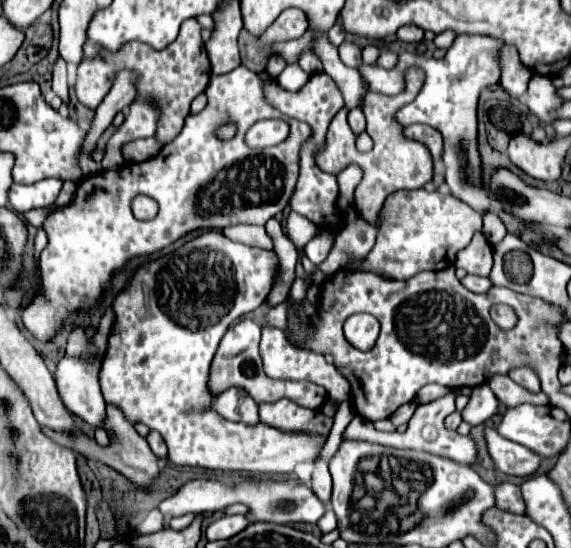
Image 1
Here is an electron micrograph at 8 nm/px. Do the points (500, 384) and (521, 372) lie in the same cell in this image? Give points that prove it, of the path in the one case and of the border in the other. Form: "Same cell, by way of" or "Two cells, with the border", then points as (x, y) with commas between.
Two cells, with the border (509, 374), (518, 385), (527, 389), (530, 393), (538, 394), (541, 390)

